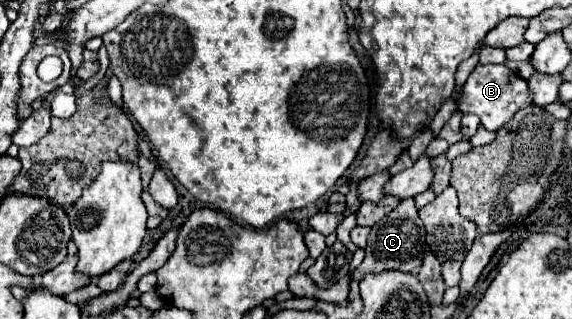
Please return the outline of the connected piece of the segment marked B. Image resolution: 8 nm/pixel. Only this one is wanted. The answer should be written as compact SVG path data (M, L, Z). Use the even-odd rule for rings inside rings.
M477 65L469 79L463 85L463 97L459 103L459 109L463 113L473 113L481 119L481 125L489 131L501 129L519 109L525 109L531 105L533 93L529 89L529 83L519 77L515 71L507 69L505 65Z

